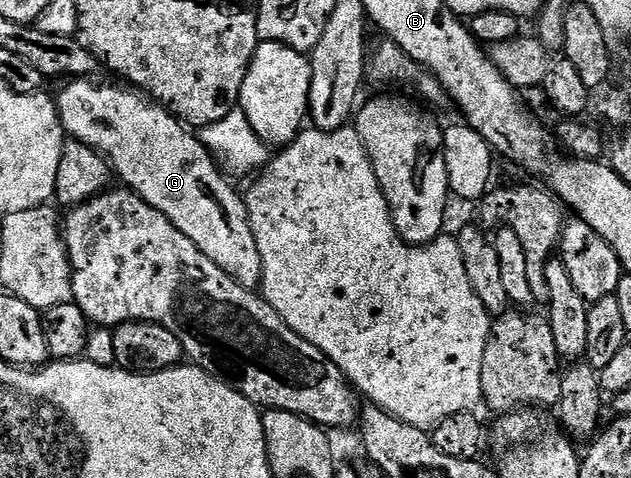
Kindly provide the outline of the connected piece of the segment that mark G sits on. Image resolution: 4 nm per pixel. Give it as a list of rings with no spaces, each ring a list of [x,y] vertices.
[[[73,78],[65,81],[64,86],[60,90],[60,95],[55,95],[54,101],[56,110],[60,114],[60,122],[64,125],[64,133],[71,141],[81,142],[90,148],[98,151],[103,158],[112,165],[115,177],[120,178],[125,187],[136,193],[142,200],[146,200],[146,204],[150,204],[150,208],[158,208],[158,212],[162,212],[162,216],[166,216],[174,224],[174,228],[178,228],[178,232],[182,232],[190,240],[194,240],[194,244],[198,244],[200,251],[206,256],[210,256],[210,260],[214,260],[214,264],[218,264],[218,268],[222,268],[222,272],[226,272],[226,276],[230,276],[238,284],[245,286],[247,290],[256,290],[263,283],[264,272],[262,270],[262,256],[258,256],[258,244],[254,240],[254,232],[252,225],[248,219],[248,208],[243,197],[236,195],[236,190],[223,178],[221,167],[214,161],[213,155],[209,154],[208,149],[204,147],[204,143],[185,123],[181,122],[175,114],[164,109],[163,106],[155,101],[149,100],[143,93],[133,92],[131,89],[120,86],[99,86],[96,80],[92,78]]]

